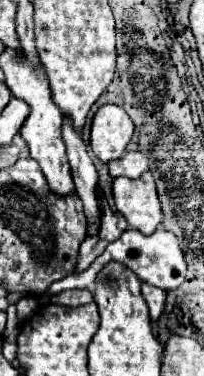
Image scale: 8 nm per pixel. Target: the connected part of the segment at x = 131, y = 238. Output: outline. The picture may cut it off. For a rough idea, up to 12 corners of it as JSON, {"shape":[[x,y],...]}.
{"shape":[[125,229],[85,271],[53,283],[43,297],[87,287],[119,261],[165,291],[187,269],[171,231]]}

